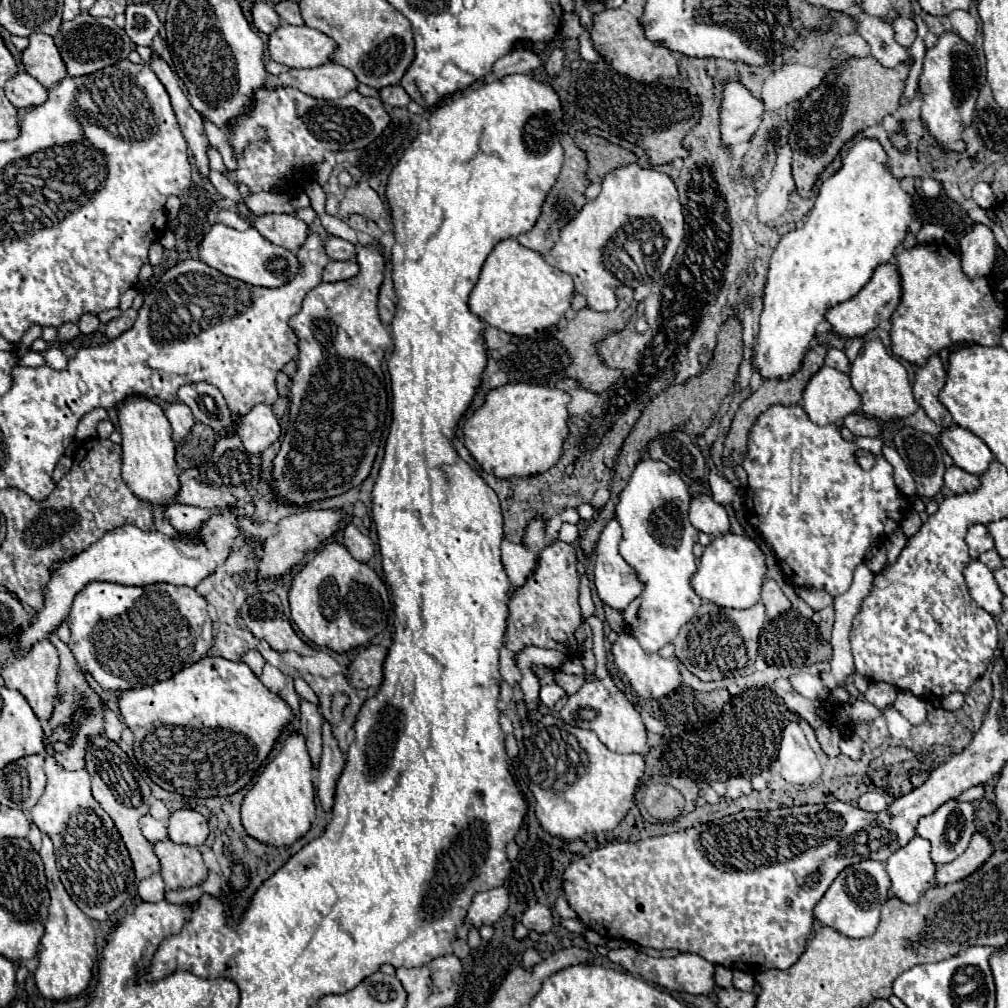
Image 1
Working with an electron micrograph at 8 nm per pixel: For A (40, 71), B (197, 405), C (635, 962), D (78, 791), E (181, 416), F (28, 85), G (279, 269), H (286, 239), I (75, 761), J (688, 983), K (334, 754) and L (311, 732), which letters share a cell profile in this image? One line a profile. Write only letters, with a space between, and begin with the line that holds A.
A
B
C J
D
E
F
G
H
I
K
L

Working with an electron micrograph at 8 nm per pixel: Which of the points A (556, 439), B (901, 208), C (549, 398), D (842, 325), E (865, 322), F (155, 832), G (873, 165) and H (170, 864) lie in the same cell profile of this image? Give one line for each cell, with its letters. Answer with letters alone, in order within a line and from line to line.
A C
B G
D E
F
H

